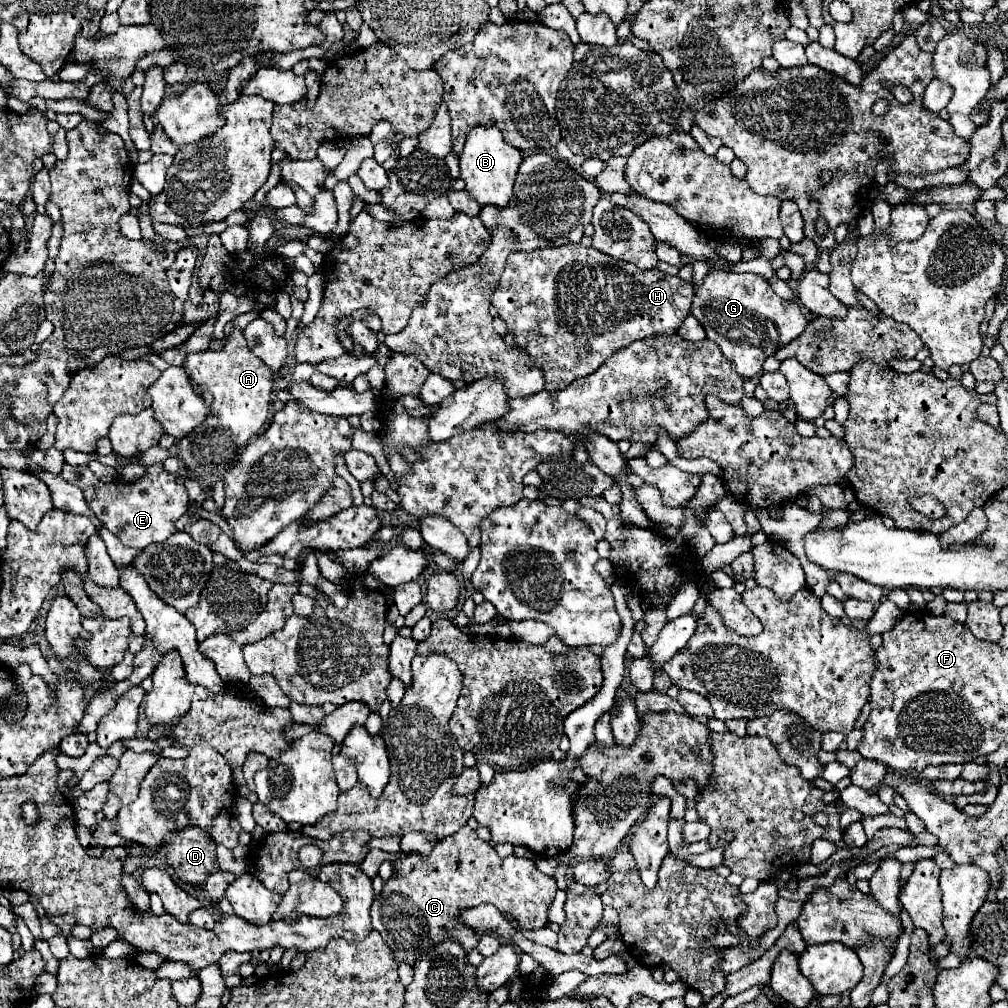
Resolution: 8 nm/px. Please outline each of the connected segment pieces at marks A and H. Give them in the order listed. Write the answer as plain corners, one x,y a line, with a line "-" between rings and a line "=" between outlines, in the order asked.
234,329
226,337
220,351
208,349
204,353
190,353
184,359
184,371
196,385
202,385
206,393
214,397
206,421
178,441
178,457
184,461
186,477
198,481
206,489
224,477
236,459
236,451
262,429
272,399
272,373
266,363
246,347
240,329
=
566,243
556,249
536,249
528,253
510,253
506,269
492,293
492,305
514,333
516,345
530,353
544,371
546,391
560,391
574,379
594,373
612,353
628,347
648,335
672,335
682,319
690,315
694,285
676,275
658,269
640,269
628,261
614,259
584,247
582,243

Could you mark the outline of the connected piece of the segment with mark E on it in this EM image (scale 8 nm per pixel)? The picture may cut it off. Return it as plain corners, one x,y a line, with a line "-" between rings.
162,463
146,467
146,475
134,483
104,483
88,467
64,465
60,473
66,481
78,485
88,501
88,507
104,523
108,531
120,537
126,547
144,549
152,543
162,543
176,533
176,521
188,511
188,493
184,487
176,485
176,475
162,469

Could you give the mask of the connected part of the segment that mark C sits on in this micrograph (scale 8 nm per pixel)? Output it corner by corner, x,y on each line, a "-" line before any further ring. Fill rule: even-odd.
464,825
458,833
438,841
426,861
420,857
420,853
412,853
410,857
394,863
394,869
396,877
384,883
382,893
372,903
372,927
390,945
396,961
406,961
410,965
424,955
424,949
438,945
442,939
450,935
454,935
462,943
466,953
472,951
478,943
478,937
474,937
474,929
456,921
456,915
460,909
476,907
480,903
496,905
500,911
512,915
524,929
544,927
548,923
548,909
558,889
556,879
540,873
532,859
522,859
516,855
500,857
492,843
486,843
480,837
476,837
476,831
468,825

